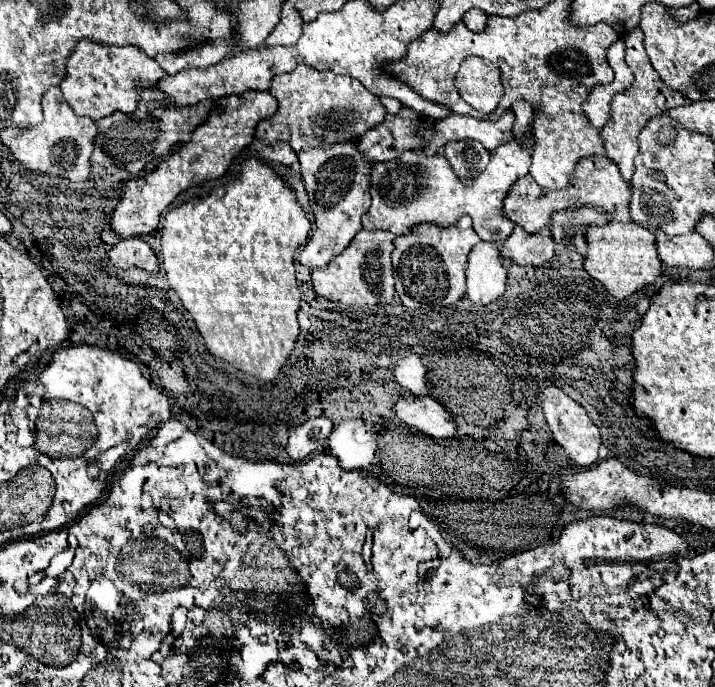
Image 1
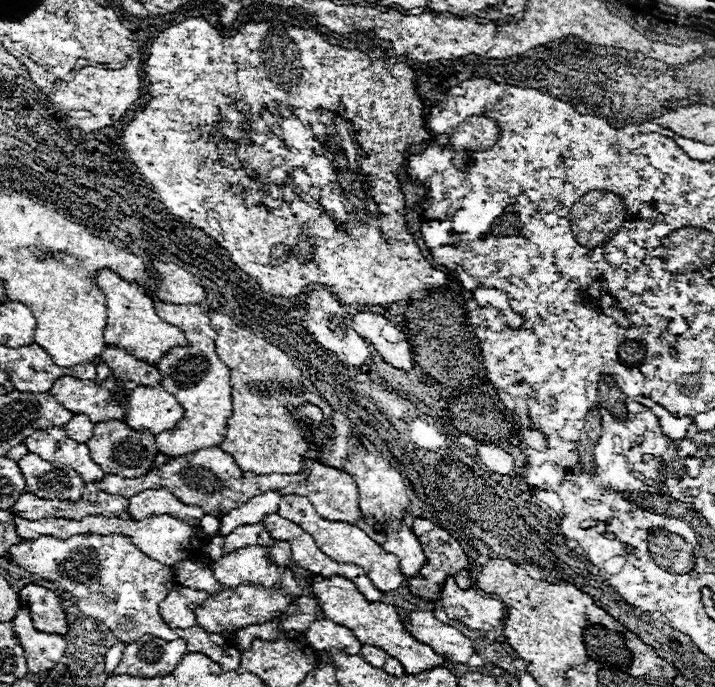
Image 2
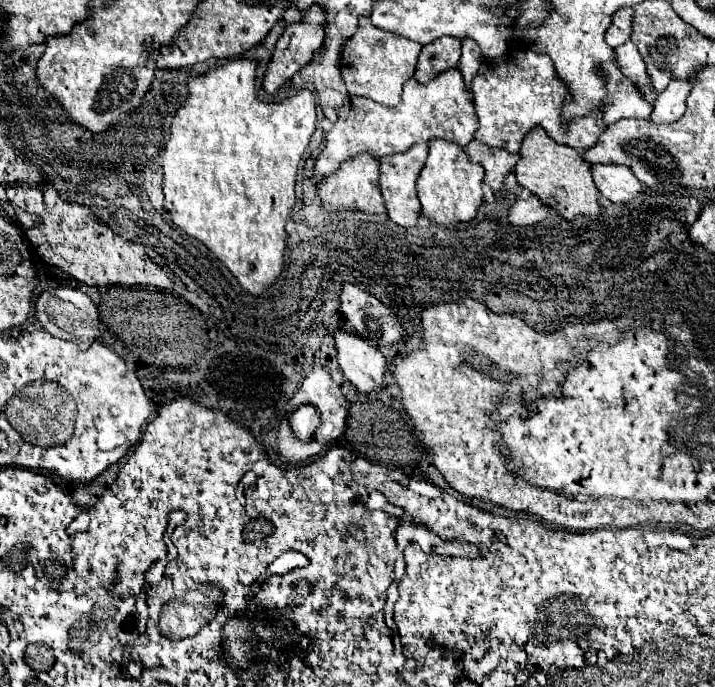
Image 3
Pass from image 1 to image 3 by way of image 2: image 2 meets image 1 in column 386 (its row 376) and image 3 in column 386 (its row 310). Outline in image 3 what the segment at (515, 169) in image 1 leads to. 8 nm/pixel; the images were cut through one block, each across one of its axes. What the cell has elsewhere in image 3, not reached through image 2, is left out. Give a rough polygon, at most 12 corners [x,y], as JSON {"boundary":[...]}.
{"boundary":[[428,144],[380,160],[380,192],[388,218],[416,226],[416,180]]}

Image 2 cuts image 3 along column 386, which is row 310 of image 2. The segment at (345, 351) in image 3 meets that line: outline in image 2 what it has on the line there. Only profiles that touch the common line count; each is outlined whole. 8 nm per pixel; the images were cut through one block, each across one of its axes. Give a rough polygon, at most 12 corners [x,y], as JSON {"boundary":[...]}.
{"boundary":[[362,310],[354,330],[388,364],[414,368],[406,336],[384,314]]}

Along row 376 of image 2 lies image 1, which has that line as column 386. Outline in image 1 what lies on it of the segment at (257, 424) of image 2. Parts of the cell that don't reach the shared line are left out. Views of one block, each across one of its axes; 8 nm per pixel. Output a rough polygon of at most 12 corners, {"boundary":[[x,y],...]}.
{"boundary":[[360,230],[326,268],[318,302],[376,312],[394,300],[394,234]]}

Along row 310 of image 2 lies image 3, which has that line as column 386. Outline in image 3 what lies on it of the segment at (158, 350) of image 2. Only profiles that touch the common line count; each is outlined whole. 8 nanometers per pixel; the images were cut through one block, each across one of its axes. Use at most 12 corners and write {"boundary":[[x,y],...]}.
{"boundary":[[456,68],[404,84],[394,108],[350,96],[316,158],[342,162],[422,140],[466,146],[478,128]]}

